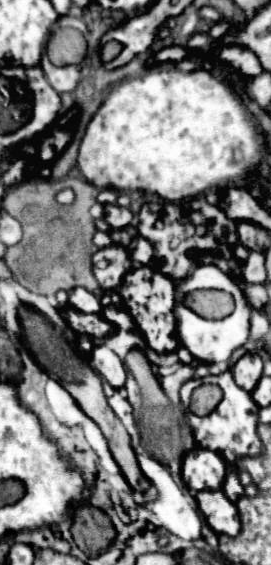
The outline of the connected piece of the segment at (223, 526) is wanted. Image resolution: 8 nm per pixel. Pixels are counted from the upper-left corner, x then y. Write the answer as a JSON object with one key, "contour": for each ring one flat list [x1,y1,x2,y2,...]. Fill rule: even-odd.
{"contour":[[202,491,196,495,196,501,212,531,230,537,240,533,242,523,240,523,238,507,224,495,224,491]]}

